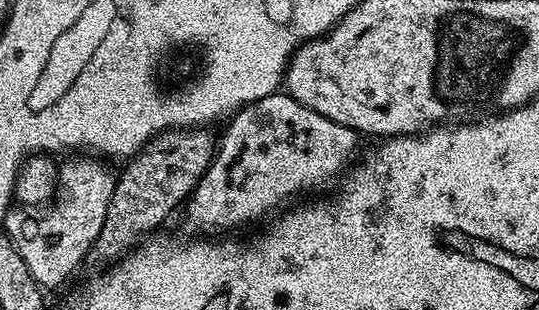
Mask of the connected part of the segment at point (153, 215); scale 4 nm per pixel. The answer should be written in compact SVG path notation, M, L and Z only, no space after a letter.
M177 129L163 131L156 138L151 139L140 151L131 156L123 164L124 172L116 175L114 193L110 197L110 205L106 209L106 221L102 221L102 233L98 233L98 241L90 249L87 257L89 264L103 268L117 261L123 260L133 247L153 234L155 227L160 227L168 219L168 214L176 206L183 204L198 185L198 181L206 173L212 163L212 156L216 154L217 140L212 139L208 129Z

